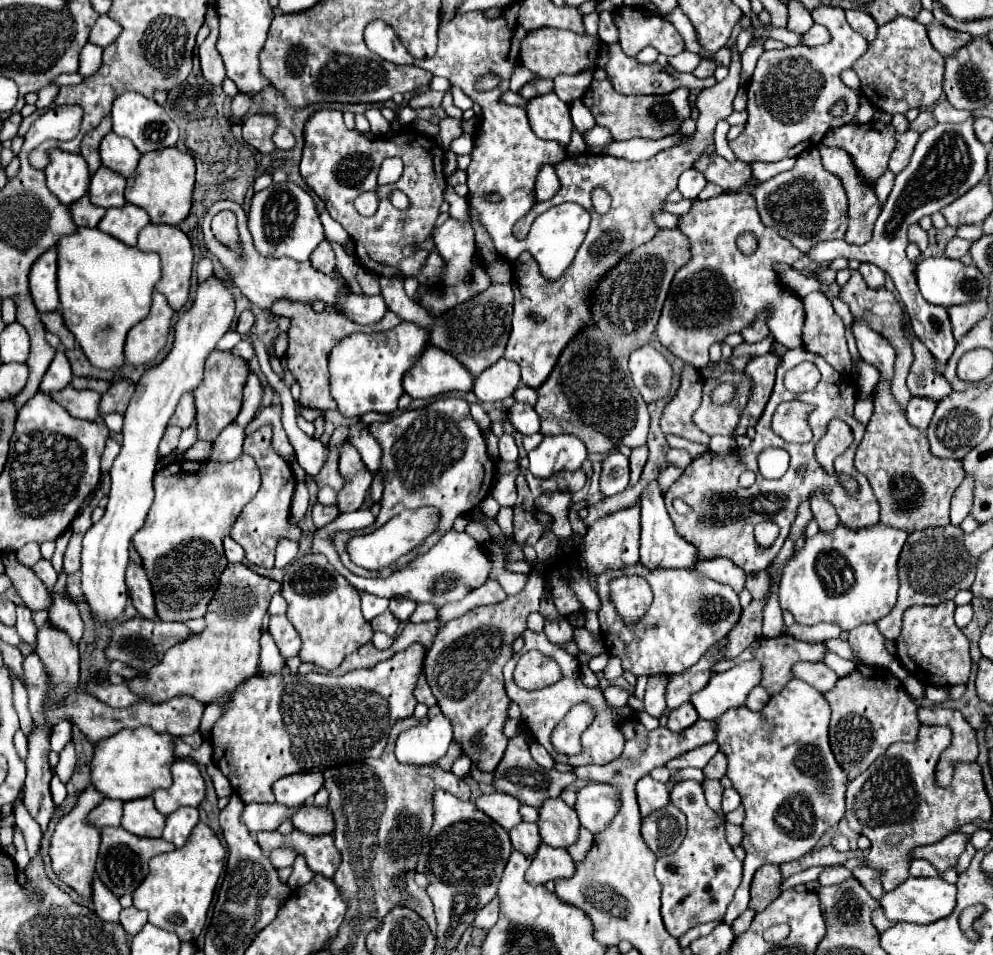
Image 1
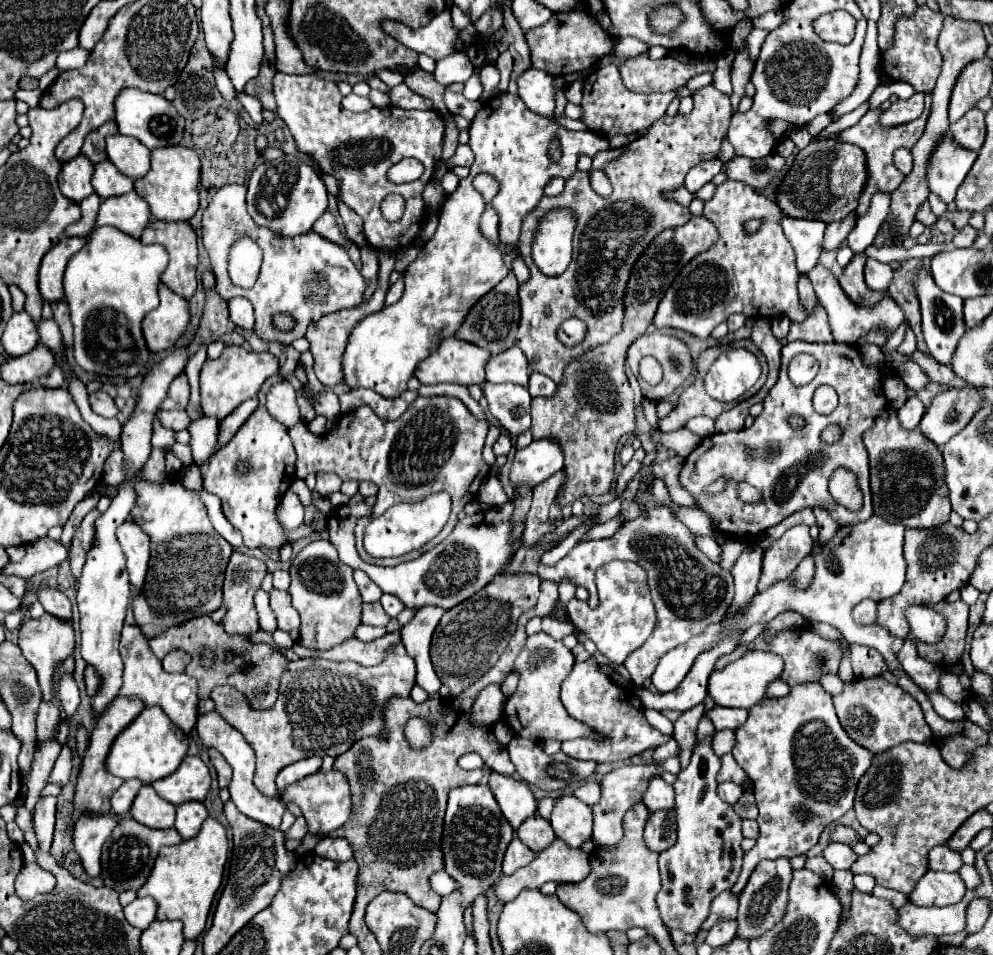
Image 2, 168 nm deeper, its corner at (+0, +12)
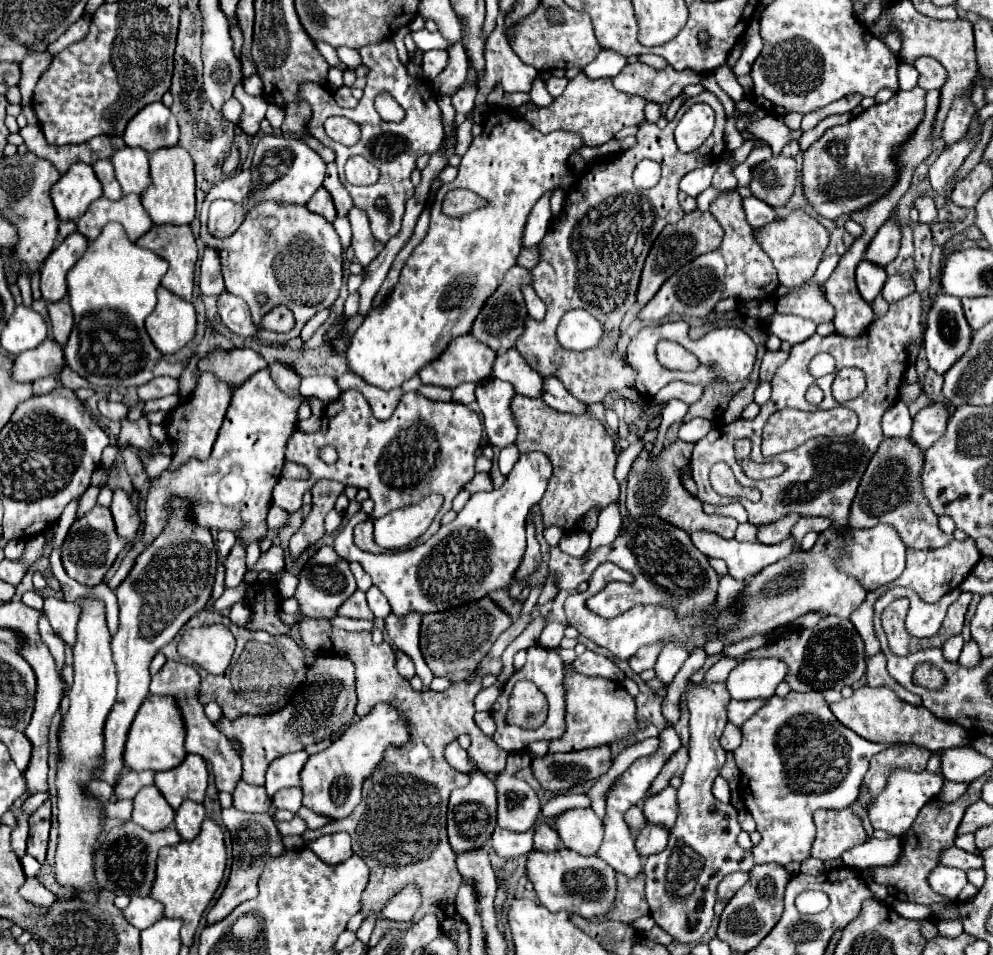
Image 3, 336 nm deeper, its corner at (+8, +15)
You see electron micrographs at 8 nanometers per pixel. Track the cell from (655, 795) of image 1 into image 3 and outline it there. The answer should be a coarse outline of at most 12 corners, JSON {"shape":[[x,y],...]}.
{"shape":[[676,788],[646,796],[650,824],[670,830],[678,816]]}

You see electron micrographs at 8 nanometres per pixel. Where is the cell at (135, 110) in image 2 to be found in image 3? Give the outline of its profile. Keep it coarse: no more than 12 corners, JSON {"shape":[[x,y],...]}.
{"shape":[[152,102],[128,122],[124,142],[146,152],[178,144],[170,108]]}

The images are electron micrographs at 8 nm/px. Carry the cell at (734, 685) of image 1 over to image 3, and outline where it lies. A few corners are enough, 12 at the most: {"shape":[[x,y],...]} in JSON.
{"shape":[[776,658],[736,666],[734,700],[770,698],[788,666]]}

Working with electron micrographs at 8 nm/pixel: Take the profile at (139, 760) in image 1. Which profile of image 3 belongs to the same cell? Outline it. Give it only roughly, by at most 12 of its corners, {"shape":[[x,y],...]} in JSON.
{"shape":[[148,694],[124,762],[172,770],[188,754],[174,696]]}

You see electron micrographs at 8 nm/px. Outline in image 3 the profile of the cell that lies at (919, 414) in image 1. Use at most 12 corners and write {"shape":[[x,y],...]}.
{"shape":[[898,400],[882,418],[886,438],[908,438],[912,416]]}

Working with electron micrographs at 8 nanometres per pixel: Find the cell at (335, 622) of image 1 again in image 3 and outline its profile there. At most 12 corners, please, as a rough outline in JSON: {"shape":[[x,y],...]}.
{"shape":[[322,546],[294,598],[306,618],[332,618],[354,594],[348,562]]}

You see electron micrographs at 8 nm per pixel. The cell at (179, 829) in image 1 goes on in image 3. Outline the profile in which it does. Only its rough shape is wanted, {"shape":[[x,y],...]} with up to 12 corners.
{"shape":[[192,800],[176,810],[182,840],[194,840],[204,820],[204,806]]}

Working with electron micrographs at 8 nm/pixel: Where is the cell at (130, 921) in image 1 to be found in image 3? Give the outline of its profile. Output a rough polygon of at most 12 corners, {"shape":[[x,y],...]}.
{"shape":[[132,898],[126,920],[144,930],[164,918],[154,898]]}

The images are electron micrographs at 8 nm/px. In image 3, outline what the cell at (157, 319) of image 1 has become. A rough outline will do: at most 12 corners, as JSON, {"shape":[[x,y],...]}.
{"shape":[[160,286],[146,330],[162,354],[194,338],[196,310]]}

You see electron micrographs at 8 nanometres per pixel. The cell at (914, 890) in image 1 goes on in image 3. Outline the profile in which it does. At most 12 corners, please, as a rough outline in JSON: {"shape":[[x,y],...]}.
{"shape":[[936,866],[930,886],[946,896],[958,898],[968,884],[966,872]]}

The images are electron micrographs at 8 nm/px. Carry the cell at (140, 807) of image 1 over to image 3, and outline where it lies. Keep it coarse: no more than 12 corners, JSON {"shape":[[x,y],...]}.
{"shape":[[156,786],[134,798],[132,822],[158,832],[174,822],[174,810]]}

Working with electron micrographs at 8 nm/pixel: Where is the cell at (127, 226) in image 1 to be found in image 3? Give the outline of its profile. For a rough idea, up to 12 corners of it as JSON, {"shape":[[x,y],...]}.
{"shape":[[140,196],[100,198],[76,222],[90,242],[120,222],[132,242],[152,228]]}

